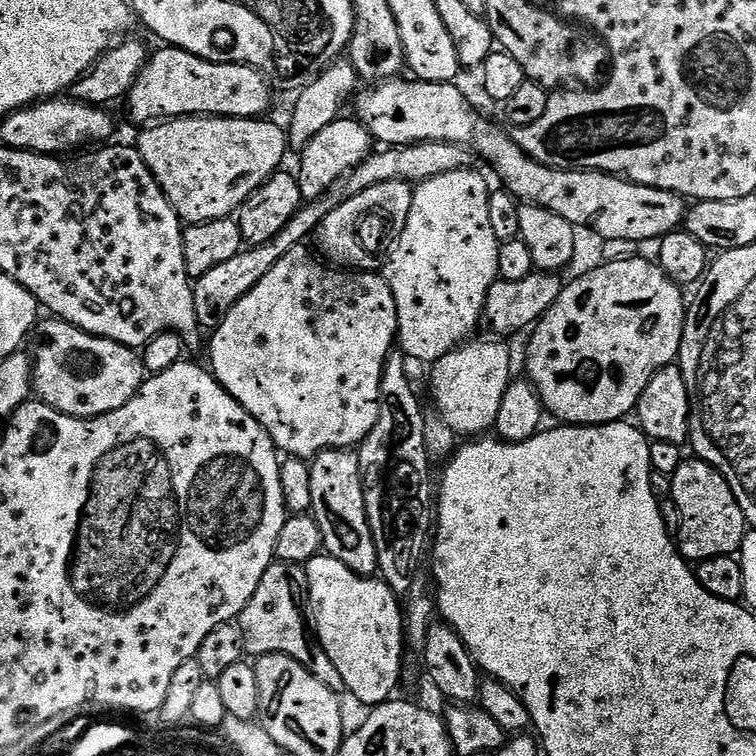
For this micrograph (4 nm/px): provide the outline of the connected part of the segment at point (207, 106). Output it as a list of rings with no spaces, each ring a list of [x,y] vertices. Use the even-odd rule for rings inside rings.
[[[160,46],[144,61],[144,69],[126,95],[126,105],[133,122],[139,126],[181,116],[260,118],[272,104],[271,87],[268,77],[249,64],[210,62],[190,54],[185,48]]]

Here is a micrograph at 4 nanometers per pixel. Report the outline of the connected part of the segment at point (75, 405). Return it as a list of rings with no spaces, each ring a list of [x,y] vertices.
[[[47,319],[39,321],[38,333],[45,344],[34,352],[32,362],[32,387],[39,399],[67,416],[91,418],[118,410],[136,396],[146,379],[139,351],[83,332],[65,320]]]

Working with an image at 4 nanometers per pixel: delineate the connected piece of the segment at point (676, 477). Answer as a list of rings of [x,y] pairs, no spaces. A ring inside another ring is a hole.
[[[699,458],[681,459],[672,478],[672,501],[678,506],[680,530],[674,539],[681,556],[689,562],[699,562],[719,556],[736,556],[742,546],[746,521],[734,490],[724,475]]]

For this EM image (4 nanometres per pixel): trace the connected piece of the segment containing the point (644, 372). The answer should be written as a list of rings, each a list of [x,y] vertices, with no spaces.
[[[631,258],[618,261],[610,261],[601,263],[601,268],[596,268],[593,272],[588,272],[585,276],[577,278],[573,284],[565,283],[560,290],[560,296],[554,302],[554,306],[550,306],[548,313],[538,321],[531,329],[532,337],[528,340],[528,372],[527,379],[536,385],[540,392],[540,400],[544,404],[545,409],[549,413],[552,412],[557,416],[557,421],[563,422],[568,426],[595,426],[597,424],[614,424],[623,421],[625,418],[633,415],[634,409],[638,401],[642,398],[642,390],[646,390],[646,386],[650,382],[650,378],[654,378],[654,374],[658,374],[658,370],[662,370],[667,364],[673,363],[680,355],[680,343],[682,342],[682,334],[684,333],[684,314],[686,311],[686,296],[682,293],[681,285],[675,284],[672,279],[665,274],[659,263],[648,260],[640,260],[641,258]]]

